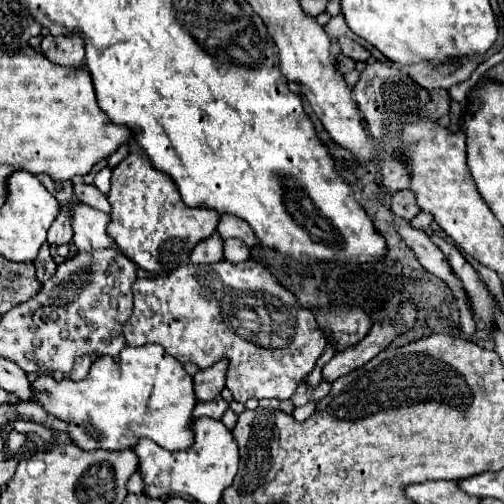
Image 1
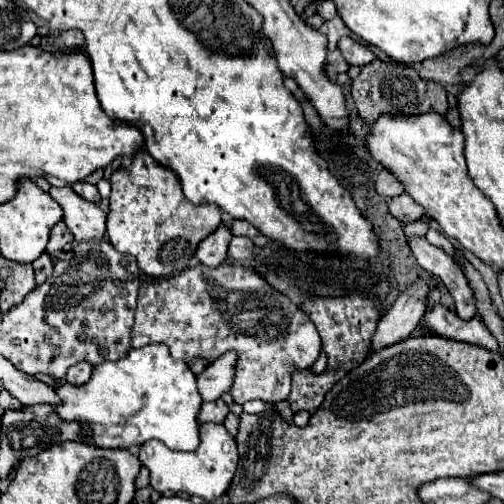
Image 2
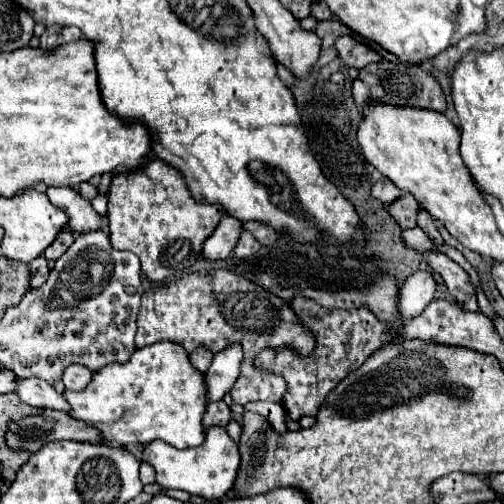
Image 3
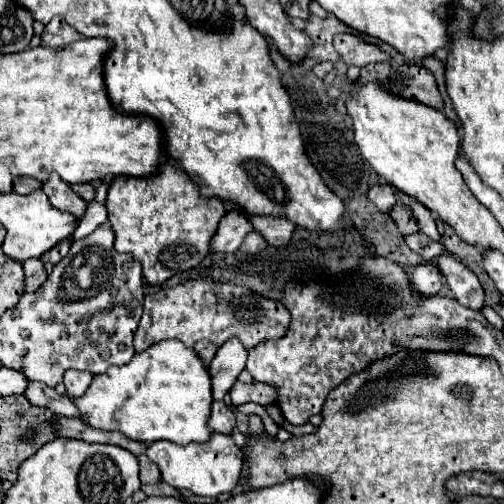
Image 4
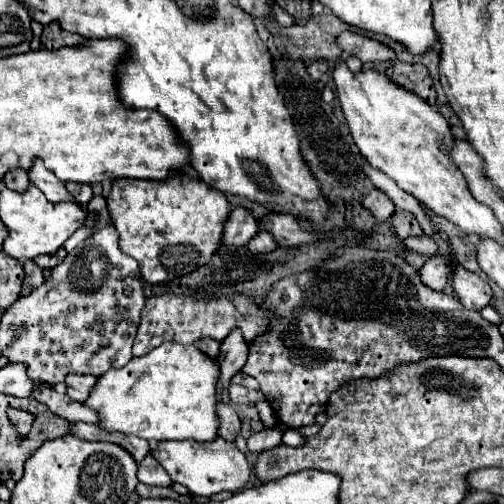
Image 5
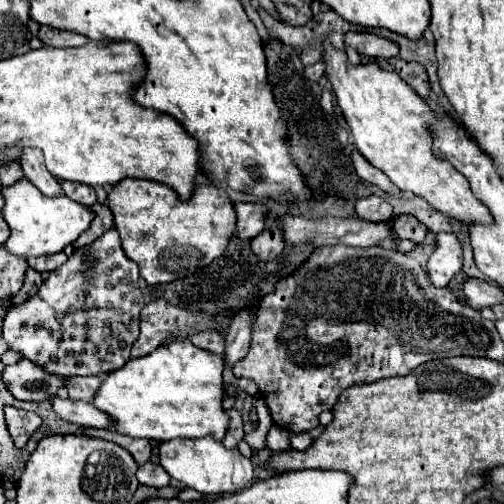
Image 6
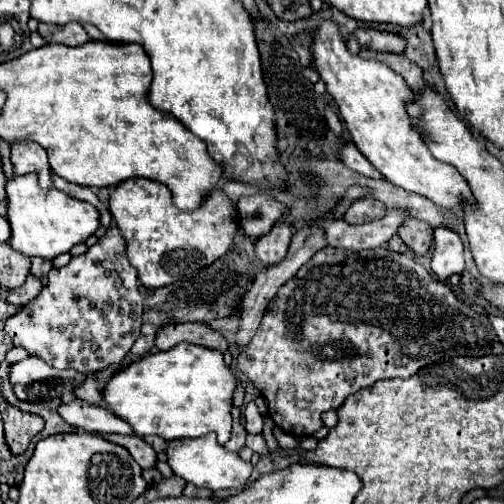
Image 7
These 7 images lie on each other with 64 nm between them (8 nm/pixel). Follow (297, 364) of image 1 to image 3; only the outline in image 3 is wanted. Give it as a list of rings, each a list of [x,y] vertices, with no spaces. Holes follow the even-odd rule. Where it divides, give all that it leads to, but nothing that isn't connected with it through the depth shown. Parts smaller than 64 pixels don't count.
[[[230,270],[218,272],[196,272],[188,274],[170,286],[160,286],[156,290],[146,290],[142,296],[142,310],[138,316],[136,348],[150,346],[154,342],[170,340],[194,352],[198,346],[208,346],[214,354],[228,344],[240,342],[244,348],[244,362],[238,382],[230,391],[236,404],[248,404],[258,400],[280,402],[284,396],[286,382],[278,374],[258,372],[254,366],[254,356],[262,348],[278,348],[292,344],[302,356],[308,356],[314,348],[312,334],[300,326],[298,316],[292,312],[290,304],[264,292],[264,288],[244,280]]]

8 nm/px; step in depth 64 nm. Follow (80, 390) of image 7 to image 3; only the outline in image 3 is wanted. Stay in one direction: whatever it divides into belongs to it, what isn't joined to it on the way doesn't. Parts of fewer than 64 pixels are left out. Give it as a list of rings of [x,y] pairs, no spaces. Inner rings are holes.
[[[72,364],[72,366],[68,366],[68,368],[64,370],[62,382],[64,382],[66,390],[80,392],[80,390],[84,390],[84,388],[88,386],[90,378],[92,378],[92,372],[88,372],[88,368],[84,368],[84,366],[80,366],[80,364]]]

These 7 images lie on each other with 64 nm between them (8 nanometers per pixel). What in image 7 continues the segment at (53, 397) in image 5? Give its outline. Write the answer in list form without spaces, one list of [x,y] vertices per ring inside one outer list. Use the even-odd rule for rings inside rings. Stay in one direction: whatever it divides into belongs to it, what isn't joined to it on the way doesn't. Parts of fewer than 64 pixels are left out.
[[[74,400],[70,404],[62,404],[58,408],[60,416],[84,430],[84,432],[94,432],[94,434],[134,434],[132,428],[128,424],[124,424],[124,420],[120,420],[114,412],[110,412],[108,408],[102,406],[92,406],[92,404],[84,404],[82,400]]]

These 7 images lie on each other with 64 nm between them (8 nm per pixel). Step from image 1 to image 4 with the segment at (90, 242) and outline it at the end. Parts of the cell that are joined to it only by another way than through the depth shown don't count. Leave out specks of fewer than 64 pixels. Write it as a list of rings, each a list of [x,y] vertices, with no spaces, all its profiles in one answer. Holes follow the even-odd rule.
[[[50,176],[50,178],[42,184],[42,190],[44,190],[44,194],[48,196],[48,200],[50,200],[52,206],[72,212],[78,220],[84,216],[86,202],[84,202],[76,192],[72,192],[70,186],[64,184],[58,176]]]

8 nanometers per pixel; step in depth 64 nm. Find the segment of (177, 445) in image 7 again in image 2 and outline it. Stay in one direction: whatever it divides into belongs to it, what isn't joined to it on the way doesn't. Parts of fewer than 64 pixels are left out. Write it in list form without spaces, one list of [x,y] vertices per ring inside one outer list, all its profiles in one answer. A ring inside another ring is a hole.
[[[200,424],[200,446],[194,452],[176,452],[168,450],[160,440],[148,440],[140,448],[140,462],[150,470],[150,486],[160,494],[188,492],[200,496],[206,502],[214,502],[228,492],[228,486],[234,478],[238,466],[238,450],[234,438],[226,432],[222,424]]]

